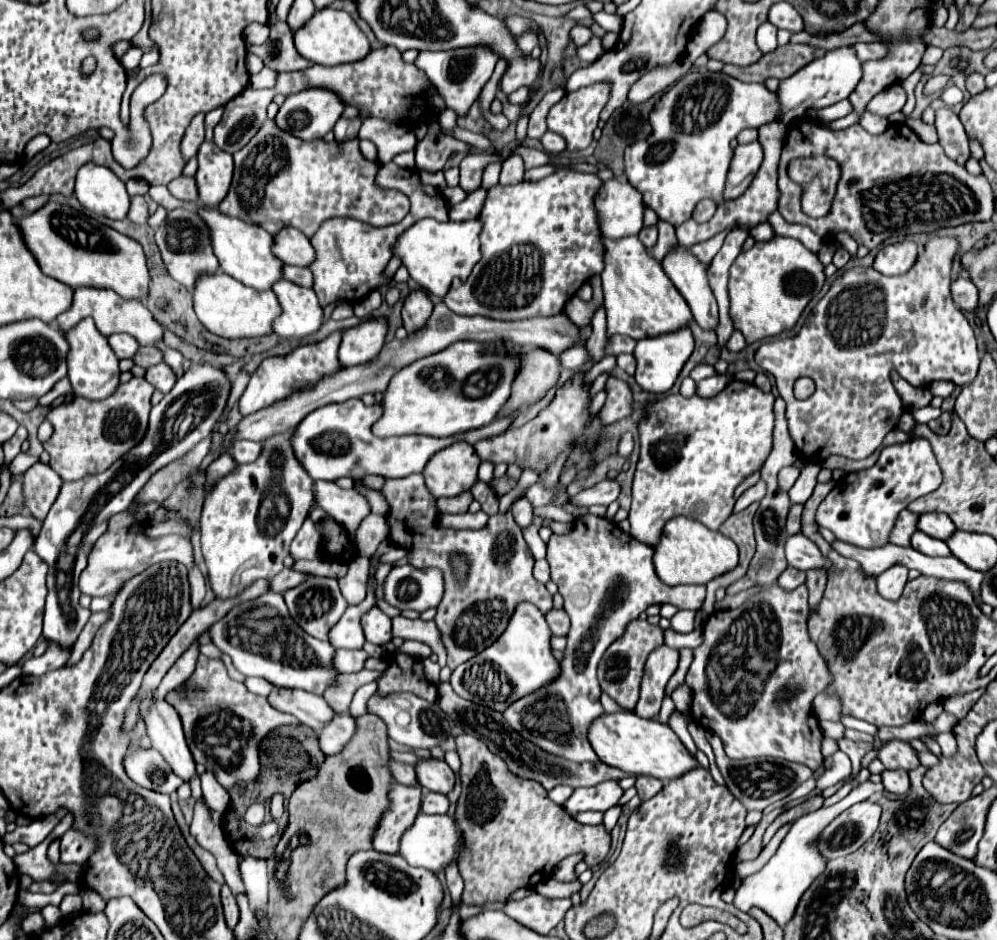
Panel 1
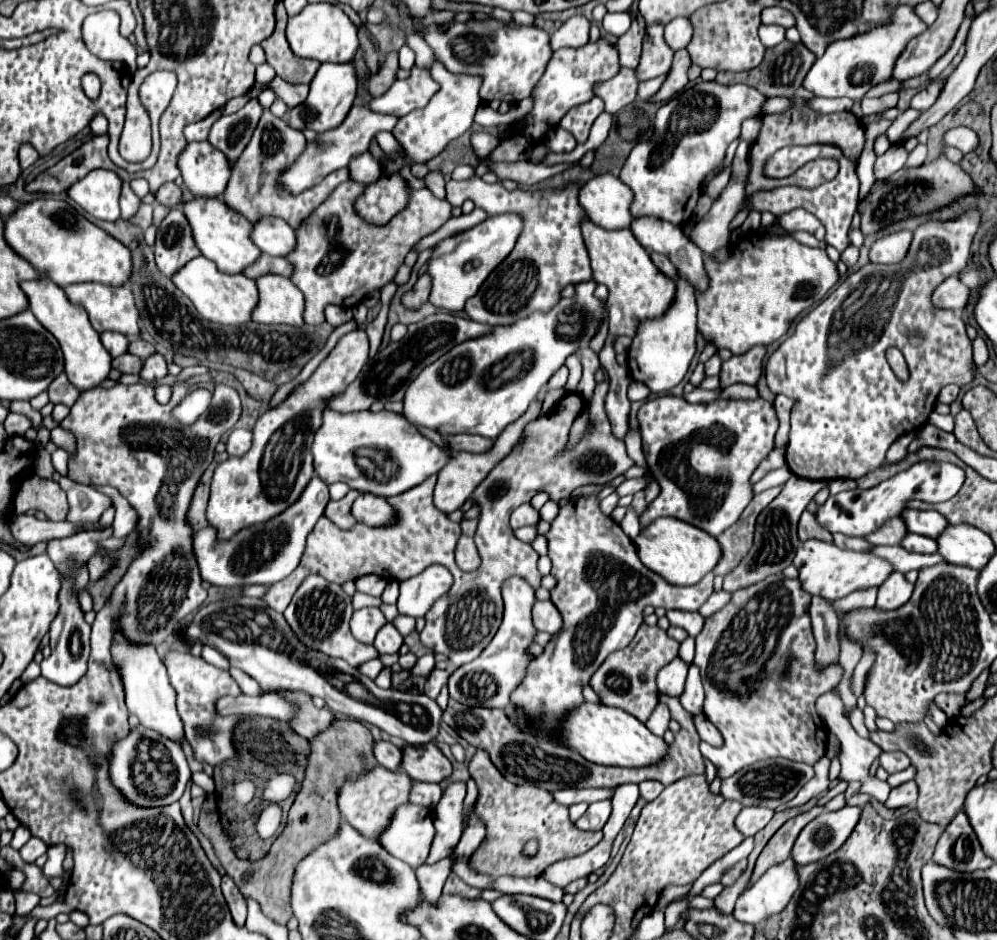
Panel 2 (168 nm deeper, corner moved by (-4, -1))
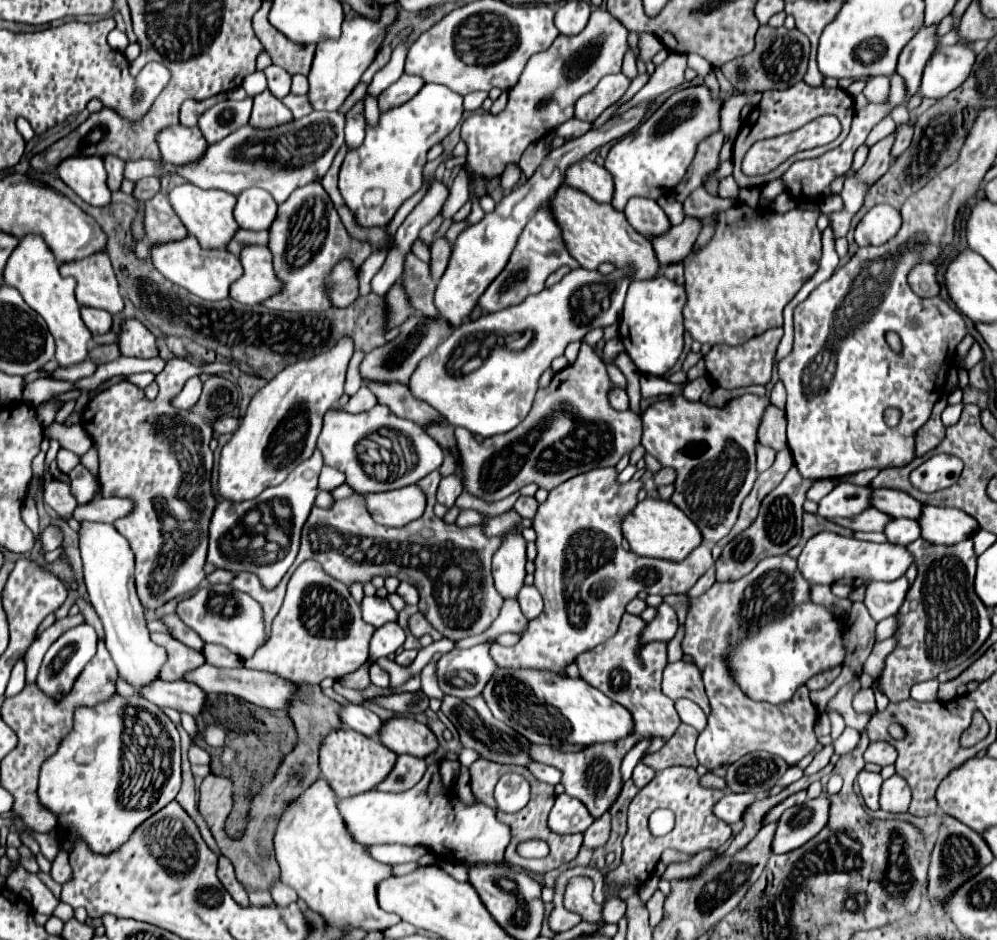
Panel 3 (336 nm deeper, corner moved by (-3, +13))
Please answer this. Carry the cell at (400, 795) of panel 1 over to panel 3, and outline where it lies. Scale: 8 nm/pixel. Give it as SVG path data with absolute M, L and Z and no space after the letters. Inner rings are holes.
M340 729L330 733L320 747L322 777L330 783L338 799L356 797L360 793L372 791L378 783L382 783L390 775L396 759L398 755L392 753L388 747L384 747L380 741L364 737L352 729Z

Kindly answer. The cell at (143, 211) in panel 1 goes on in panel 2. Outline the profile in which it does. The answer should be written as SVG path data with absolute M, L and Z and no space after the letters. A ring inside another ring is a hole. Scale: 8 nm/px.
M123 183L121 203L119 205L121 205L121 219L131 219L137 213L139 205L141 205L141 199L131 191L129 183Z

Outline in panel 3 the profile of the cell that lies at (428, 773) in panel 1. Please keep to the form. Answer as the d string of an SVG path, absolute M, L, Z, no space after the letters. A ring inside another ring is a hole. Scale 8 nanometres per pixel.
M394 717L384 723L382 743L396 755L412 755L418 759L428 757L438 749L438 739L428 725L410 717Z

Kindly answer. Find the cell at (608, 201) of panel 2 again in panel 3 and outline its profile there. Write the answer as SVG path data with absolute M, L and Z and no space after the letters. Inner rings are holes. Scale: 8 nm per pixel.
M582 159L566 171L566 185L590 195L598 203L610 203L614 193L614 177L606 167Z

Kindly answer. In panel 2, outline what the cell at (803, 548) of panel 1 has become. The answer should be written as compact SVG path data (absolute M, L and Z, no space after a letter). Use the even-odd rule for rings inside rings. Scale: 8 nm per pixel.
M809 539L797 549L793 565L799 569L799 581L803 589L811 595L823 597L829 603L853 591L881 587L881 583L885 583L885 579L893 573L893 565L873 553L845 551L845 549L839 549L835 543L817 541L817 539Z

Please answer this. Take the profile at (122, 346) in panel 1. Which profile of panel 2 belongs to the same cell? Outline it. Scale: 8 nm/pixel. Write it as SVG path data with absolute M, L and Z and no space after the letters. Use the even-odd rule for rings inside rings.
M103 331L101 333L101 343L103 347L109 351L111 357L119 357L123 353L127 353L127 337L115 331Z

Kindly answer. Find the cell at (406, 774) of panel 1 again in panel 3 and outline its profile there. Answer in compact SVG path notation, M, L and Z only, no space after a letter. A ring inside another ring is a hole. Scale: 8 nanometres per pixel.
M344 705L340 711L340 719L346 727L380 741L380 729L382 729L382 721L376 713L372 713L368 707L364 705Z

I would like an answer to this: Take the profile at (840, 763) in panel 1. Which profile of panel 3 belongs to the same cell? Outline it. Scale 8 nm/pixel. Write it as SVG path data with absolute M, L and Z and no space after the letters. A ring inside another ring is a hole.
M846 727L846 729L844 729L844 733L842 733L838 739L834 739L834 741L832 741L832 745L834 745L836 753L838 753L838 755L852 753L852 751L858 747L858 743L860 743L860 735L862 735L862 733L860 733L858 729Z

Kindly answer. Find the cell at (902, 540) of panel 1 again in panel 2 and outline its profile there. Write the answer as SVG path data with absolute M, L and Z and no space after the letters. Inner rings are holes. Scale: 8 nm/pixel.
M893 517L893 519L885 521L877 531L873 531L871 535L867 535L865 539L871 545L899 545L905 535L907 535L907 529L905 529L903 519Z

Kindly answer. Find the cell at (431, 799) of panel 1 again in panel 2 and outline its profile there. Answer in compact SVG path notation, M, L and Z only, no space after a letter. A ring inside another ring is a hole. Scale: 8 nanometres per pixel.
M413 781L413 787L409 791L409 803L423 805L423 807L435 807L441 799L443 791L437 783L417 783Z

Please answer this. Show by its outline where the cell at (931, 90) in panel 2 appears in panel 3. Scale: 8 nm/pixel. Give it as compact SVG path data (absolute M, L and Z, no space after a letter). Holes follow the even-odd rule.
M962 45L938 47L924 69L920 93L932 99L946 97L968 77L974 65L974 57L976 53Z

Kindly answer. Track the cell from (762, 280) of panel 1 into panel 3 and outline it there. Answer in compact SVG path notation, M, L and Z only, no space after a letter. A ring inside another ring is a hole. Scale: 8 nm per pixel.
M736 205L720 213L716 235L694 257L684 259L688 303L684 307L684 327L700 343L740 345L772 327L782 327L782 311L800 287L818 271L822 255L822 233L816 227L818 211L792 209L784 215L748 205Z

